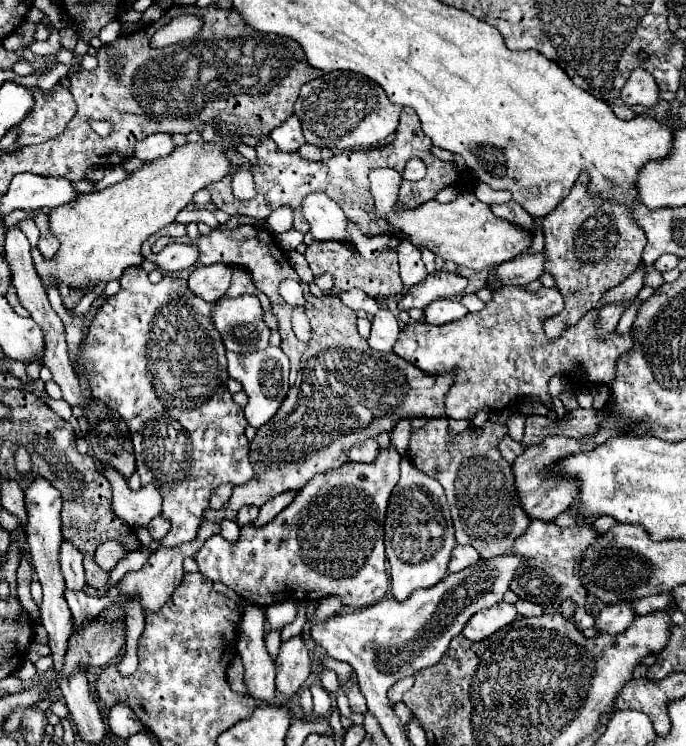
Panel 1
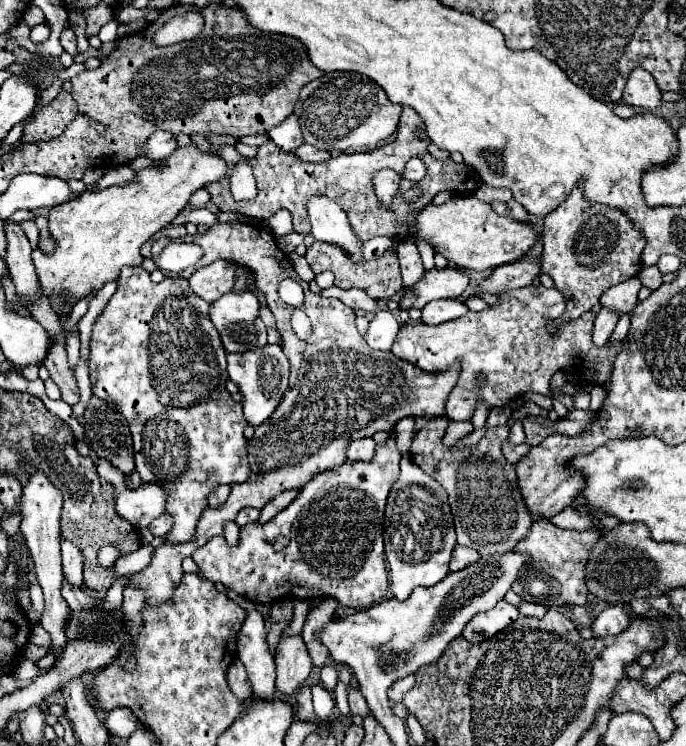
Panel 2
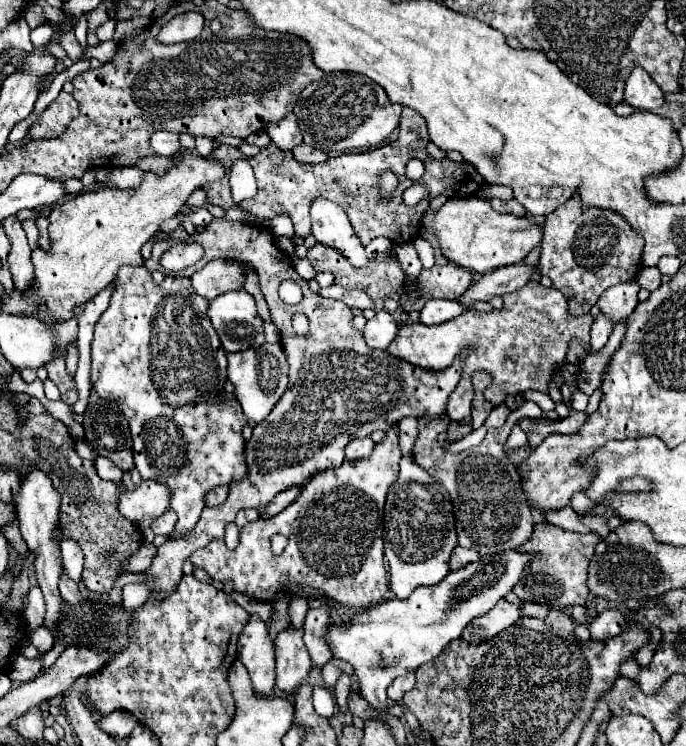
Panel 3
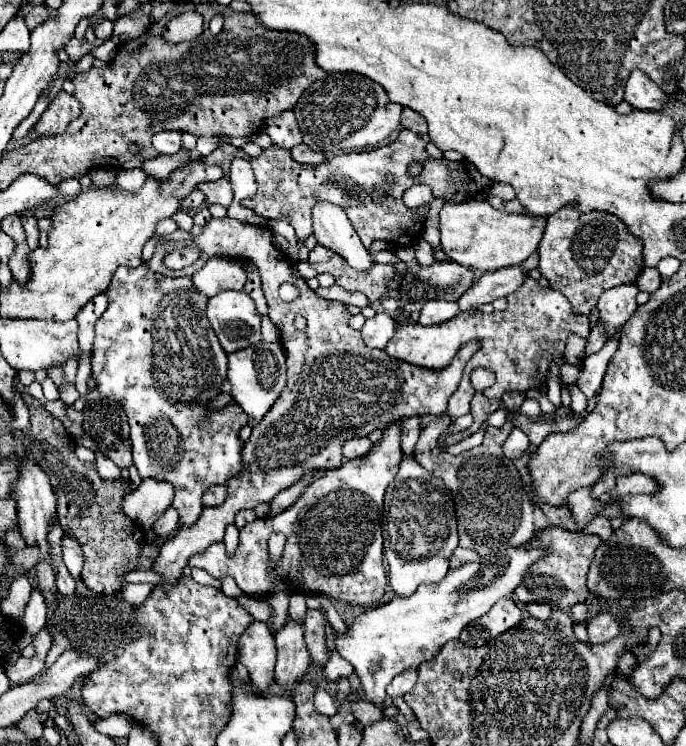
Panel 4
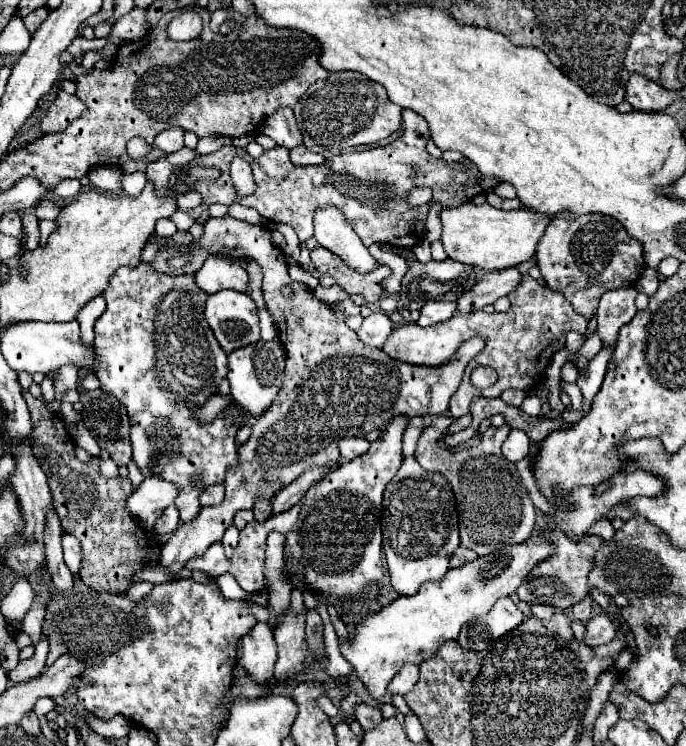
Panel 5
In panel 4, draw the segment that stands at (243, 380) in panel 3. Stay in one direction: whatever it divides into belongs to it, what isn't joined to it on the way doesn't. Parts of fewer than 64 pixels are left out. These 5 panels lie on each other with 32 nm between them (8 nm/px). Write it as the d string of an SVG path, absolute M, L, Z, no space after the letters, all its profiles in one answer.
M260 342L258 348L244 348L240 352L228 354L228 380L232 384L234 400L242 406L242 410L248 414L248 418L252 418L254 422L260 422L268 414L268 410L274 406L274 402L278 400L282 390L286 388L286 356L284 356L282 344L280 342L274 342L274 344Z

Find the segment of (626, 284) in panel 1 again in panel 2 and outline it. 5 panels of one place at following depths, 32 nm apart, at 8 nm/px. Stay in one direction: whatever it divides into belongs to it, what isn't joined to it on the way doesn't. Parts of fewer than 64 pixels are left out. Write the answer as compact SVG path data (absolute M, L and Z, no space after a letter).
M636 274L636 276L628 278L626 282L616 284L608 292L604 292L604 296L600 298L600 304L606 308L614 308L618 314L626 314L638 304L638 290L640 288L642 288L642 282Z

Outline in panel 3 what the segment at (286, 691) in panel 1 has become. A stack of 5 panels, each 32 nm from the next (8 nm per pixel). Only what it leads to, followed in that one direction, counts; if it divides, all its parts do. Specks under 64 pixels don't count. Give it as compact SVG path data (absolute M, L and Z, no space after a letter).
M284 630L278 634L276 642L276 686L292 694L308 676L312 660L302 642L302 630Z

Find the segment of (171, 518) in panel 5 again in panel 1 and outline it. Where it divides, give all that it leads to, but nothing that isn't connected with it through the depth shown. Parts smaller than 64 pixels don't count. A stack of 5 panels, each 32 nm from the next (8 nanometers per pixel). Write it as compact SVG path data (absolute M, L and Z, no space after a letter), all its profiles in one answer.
M156 516L156 518L148 524L148 532L150 532L152 540L162 540L162 538L168 534L168 530L170 530L170 524L168 524L168 520L164 520L162 516Z

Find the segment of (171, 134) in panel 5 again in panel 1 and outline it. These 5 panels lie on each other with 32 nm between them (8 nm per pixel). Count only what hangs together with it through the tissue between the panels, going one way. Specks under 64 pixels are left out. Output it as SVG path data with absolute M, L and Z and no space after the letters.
M150 134L136 142L134 156L138 160L154 160L154 158L170 154L172 150L174 150L174 142L170 134Z

